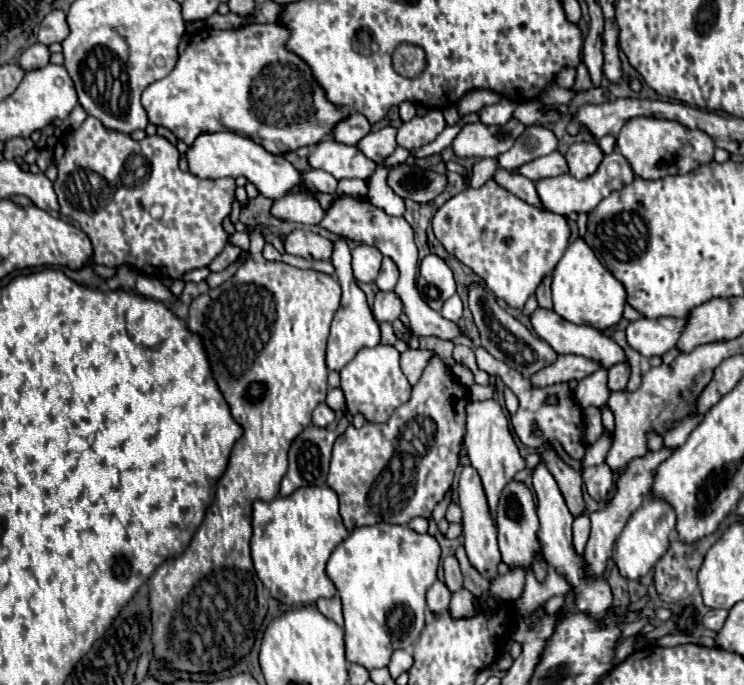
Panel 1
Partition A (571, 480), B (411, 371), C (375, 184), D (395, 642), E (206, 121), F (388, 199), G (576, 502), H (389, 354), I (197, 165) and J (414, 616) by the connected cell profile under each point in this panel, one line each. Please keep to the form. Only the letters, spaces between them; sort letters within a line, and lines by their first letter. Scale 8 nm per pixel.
A G
B
C F
D J
E
H
I

